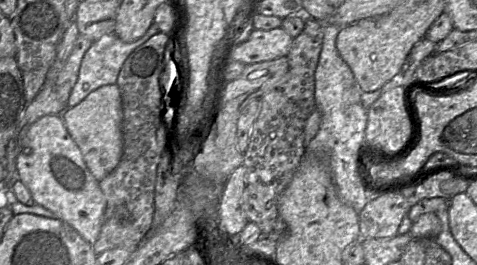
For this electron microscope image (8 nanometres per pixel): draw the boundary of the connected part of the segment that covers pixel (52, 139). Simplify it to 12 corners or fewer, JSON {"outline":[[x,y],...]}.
{"outline":[[61,115],[16,158],[35,204],[93,245],[106,199]]}

